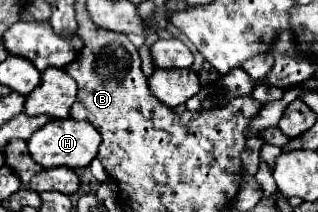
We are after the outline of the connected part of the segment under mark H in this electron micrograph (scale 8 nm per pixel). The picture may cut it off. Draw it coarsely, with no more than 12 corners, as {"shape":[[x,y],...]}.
{"shape":[[47,122],[29,138],[43,168],[85,168],[101,134],[89,122]]}

